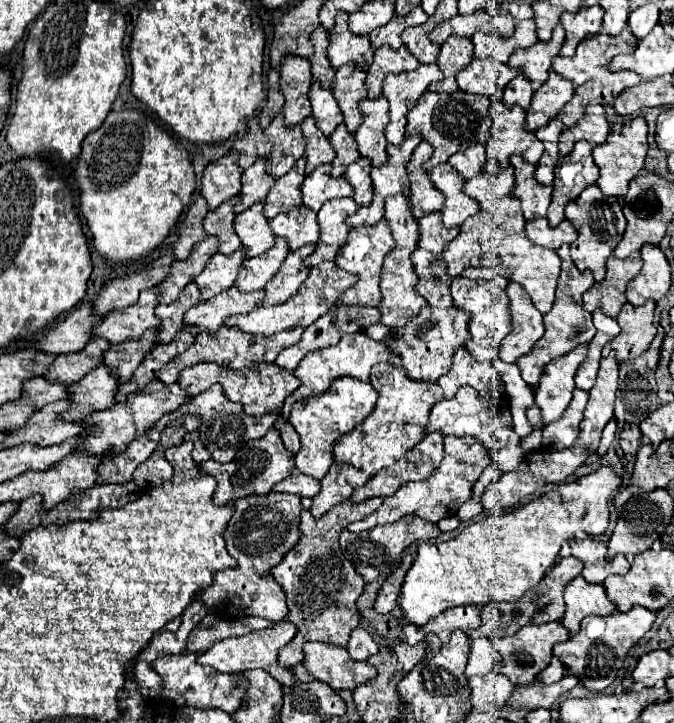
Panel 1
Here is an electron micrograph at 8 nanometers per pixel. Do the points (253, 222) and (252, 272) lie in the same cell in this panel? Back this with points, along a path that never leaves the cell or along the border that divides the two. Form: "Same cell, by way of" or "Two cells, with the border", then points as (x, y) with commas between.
Two cells, with the border (246, 259), (263, 255), (265, 251), (273, 247), (276, 237)

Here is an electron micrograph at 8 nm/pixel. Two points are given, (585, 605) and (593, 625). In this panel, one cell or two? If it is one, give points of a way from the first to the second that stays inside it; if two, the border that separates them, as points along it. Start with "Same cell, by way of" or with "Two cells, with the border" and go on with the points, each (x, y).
Two cells, with the border (570, 634), (578, 633), (580, 631), (580, 624), (582, 623), (582, 620), (585, 617), (588, 617), (589, 615), (609, 616), (617, 612)

